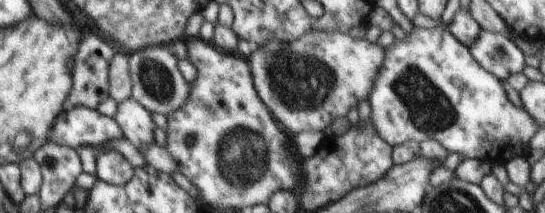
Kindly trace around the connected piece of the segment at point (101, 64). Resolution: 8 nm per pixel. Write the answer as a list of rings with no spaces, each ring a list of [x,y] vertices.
[[[87,34],[76,55],[73,89],[63,111],[80,106],[97,110],[97,105],[109,99],[111,61],[115,51],[97,35]]]

